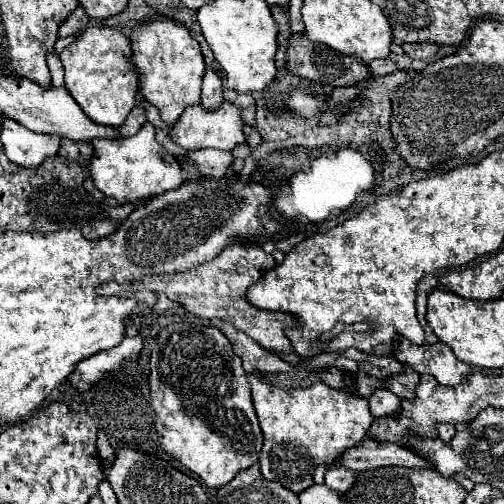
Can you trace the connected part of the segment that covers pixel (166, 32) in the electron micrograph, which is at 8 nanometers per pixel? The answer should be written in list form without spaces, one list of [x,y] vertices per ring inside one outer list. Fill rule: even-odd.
[[[152,18],[148,24],[134,26],[132,34],[132,60],[140,74],[140,92],[154,104],[166,124],[176,124],[188,106],[200,102],[200,86],[206,72],[200,44],[190,32],[170,18]]]

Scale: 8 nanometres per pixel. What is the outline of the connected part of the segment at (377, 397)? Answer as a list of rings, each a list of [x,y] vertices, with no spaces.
[[[386,388],[374,390],[370,394],[368,402],[370,402],[370,412],[372,412],[374,418],[396,414],[396,410],[400,410],[400,398],[394,392],[386,390]]]

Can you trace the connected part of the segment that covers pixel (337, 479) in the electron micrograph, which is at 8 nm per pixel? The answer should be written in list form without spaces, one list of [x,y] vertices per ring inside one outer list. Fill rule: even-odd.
[[[330,468],[324,476],[324,484],[328,488],[332,488],[334,492],[342,492],[348,490],[348,486],[352,486],[356,478],[356,472],[354,470],[346,470],[346,468]]]

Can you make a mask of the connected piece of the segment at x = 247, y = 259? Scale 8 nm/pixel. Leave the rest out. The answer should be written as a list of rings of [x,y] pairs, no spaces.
[[[230,244],[224,248],[220,256],[216,256],[212,262],[178,272],[178,274],[160,274],[160,276],[146,276],[142,278],[142,286],[154,292],[164,292],[170,300],[180,302],[188,312],[192,312],[198,318],[208,320],[224,320],[230,322],[236,330],[248,334],[252,340],[256,340],[262,348],[274,350],[278,354],[290,354],[294,352],[290,340],[286,338],[286,324],[296,322],[296,318],[288,312],[270,312],[254,308],[246,300],[248,288],[258,282],[258,278],[276,266],[276,260],[266,254],[258,246],[242,246],[242,244]]]

